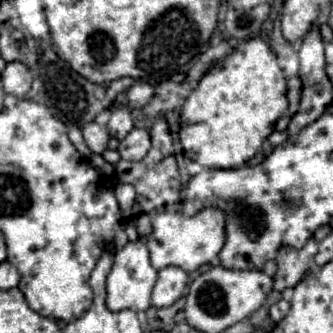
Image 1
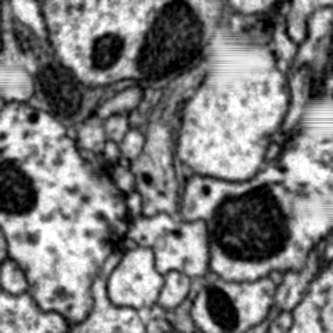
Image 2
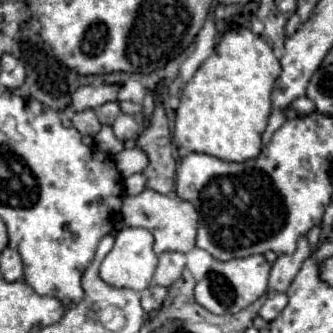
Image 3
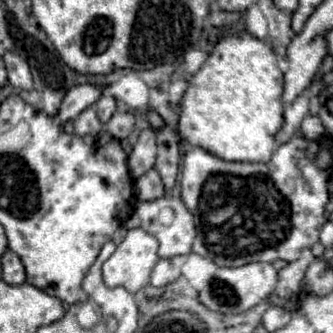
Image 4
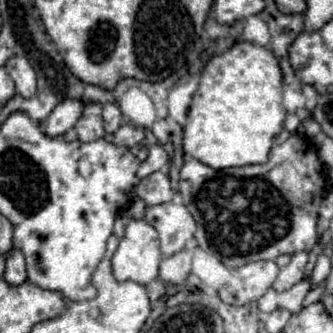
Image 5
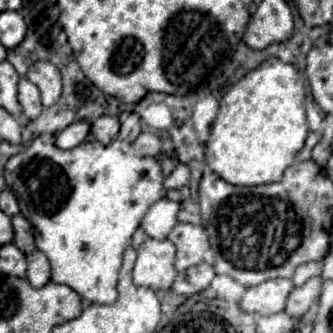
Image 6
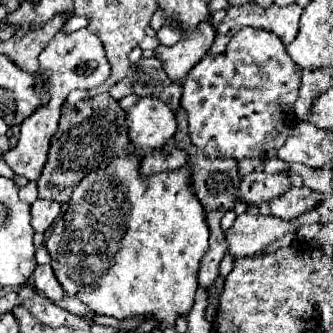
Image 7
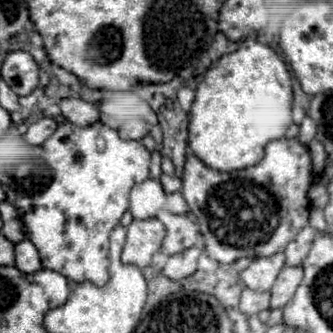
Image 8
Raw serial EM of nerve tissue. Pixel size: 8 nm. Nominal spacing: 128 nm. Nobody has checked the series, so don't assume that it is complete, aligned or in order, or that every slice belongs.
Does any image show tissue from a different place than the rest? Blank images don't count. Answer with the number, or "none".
7

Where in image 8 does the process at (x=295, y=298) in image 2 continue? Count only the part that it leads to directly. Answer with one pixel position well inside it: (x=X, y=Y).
(x=291, y=277)

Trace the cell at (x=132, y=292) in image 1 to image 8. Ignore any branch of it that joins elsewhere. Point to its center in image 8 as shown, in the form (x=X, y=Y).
(x=145, y=236)

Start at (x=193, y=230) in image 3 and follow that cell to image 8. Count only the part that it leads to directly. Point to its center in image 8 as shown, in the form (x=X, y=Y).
(x=182, y=234)

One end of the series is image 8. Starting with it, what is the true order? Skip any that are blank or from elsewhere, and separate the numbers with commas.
8, 6, 5, 4, 3, 2, 1

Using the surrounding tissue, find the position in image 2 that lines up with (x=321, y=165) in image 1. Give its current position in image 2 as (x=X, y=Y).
(x=323, y=164)

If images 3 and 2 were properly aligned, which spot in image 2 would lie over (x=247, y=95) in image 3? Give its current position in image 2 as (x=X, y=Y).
(x=257, y=115)

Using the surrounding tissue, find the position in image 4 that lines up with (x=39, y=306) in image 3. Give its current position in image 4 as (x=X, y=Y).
(x=39, y=309)

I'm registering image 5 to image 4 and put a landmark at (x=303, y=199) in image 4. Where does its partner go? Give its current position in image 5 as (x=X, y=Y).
(x=302, y=195)

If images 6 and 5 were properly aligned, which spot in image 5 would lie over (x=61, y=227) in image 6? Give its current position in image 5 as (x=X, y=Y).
(x=44, y=222)

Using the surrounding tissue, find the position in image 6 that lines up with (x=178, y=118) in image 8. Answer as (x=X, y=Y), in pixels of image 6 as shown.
(x=198, y=139)

